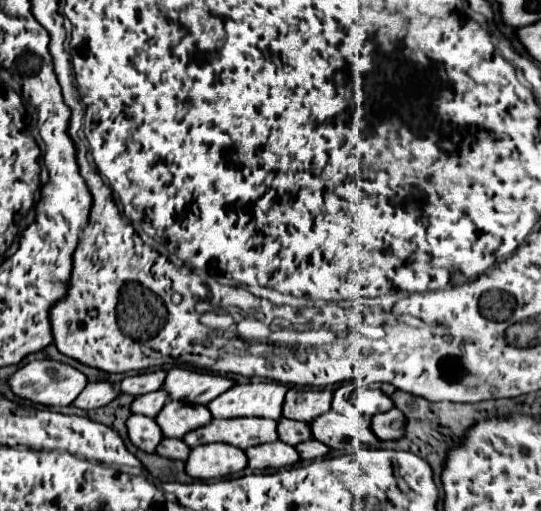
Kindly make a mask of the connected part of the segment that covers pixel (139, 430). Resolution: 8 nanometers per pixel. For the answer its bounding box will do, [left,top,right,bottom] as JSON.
[125,414,163,452]

